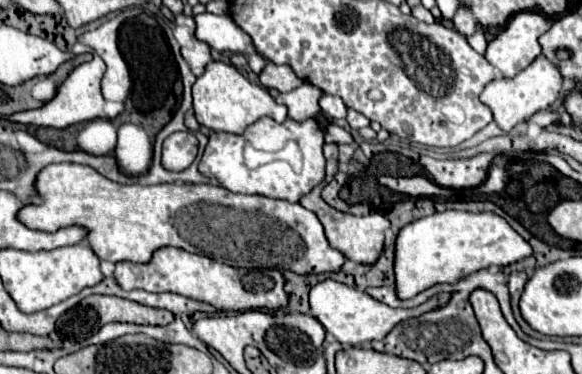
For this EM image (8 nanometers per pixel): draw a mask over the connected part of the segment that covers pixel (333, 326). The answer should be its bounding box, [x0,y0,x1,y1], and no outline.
[309,279,451,345]

